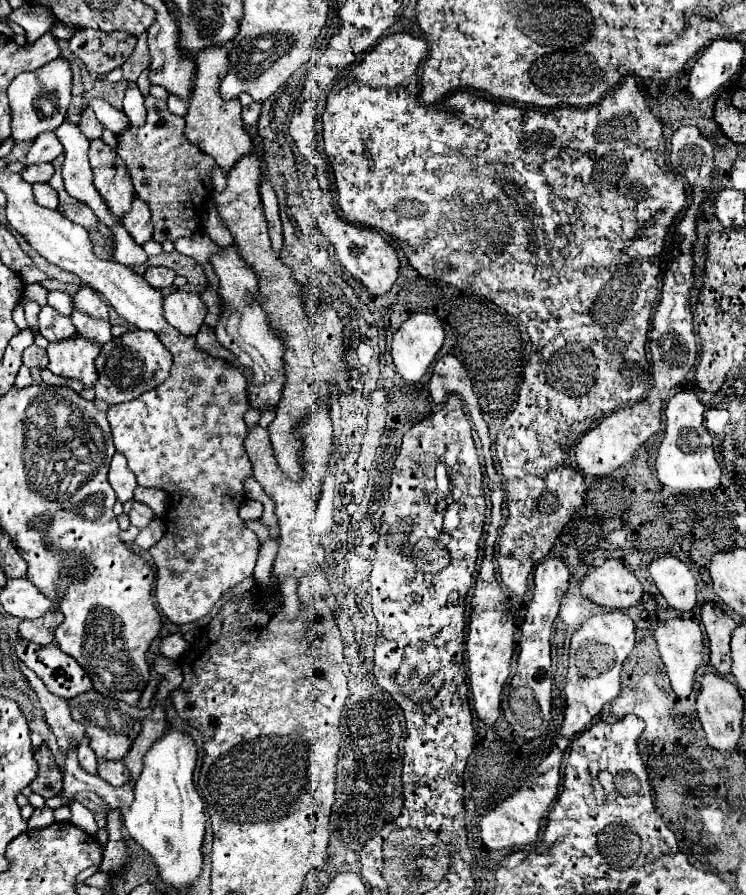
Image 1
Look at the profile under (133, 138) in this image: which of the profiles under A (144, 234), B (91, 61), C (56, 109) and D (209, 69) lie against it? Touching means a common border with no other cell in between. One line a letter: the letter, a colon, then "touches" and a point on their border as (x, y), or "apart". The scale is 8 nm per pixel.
A: touches (149, 212)
B: apart
C: apart
D: touches (197, 146)

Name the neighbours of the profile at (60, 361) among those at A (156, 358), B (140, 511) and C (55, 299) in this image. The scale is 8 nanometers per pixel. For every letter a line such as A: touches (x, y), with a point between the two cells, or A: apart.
A: touches (97, 376)
B: apart
C: apart

